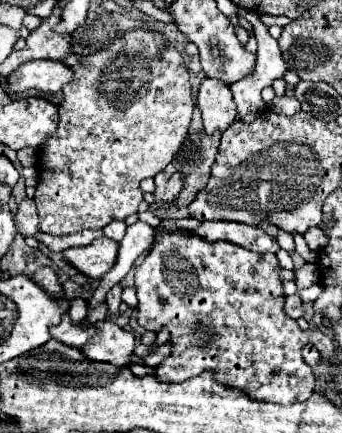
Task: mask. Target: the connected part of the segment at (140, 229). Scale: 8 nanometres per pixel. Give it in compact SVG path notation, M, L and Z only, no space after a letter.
M136 222L126 230L126 236L122 238L120 250L116 256L116 266L112 266L112 270L108 270L108 274L100 280L100 286L96 288L92 298L88 300L88 306L98 306L104 302L108 290L114 284L118 284L128 274L134 260L146 252L146 248L152 242L152 236L154 236L154 228L144 222Z

